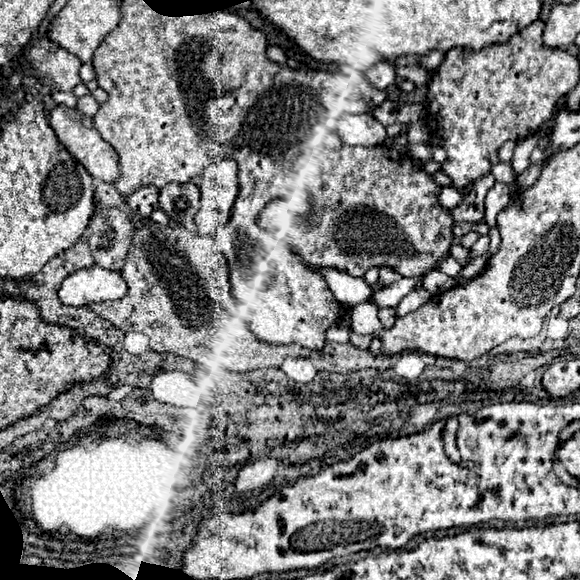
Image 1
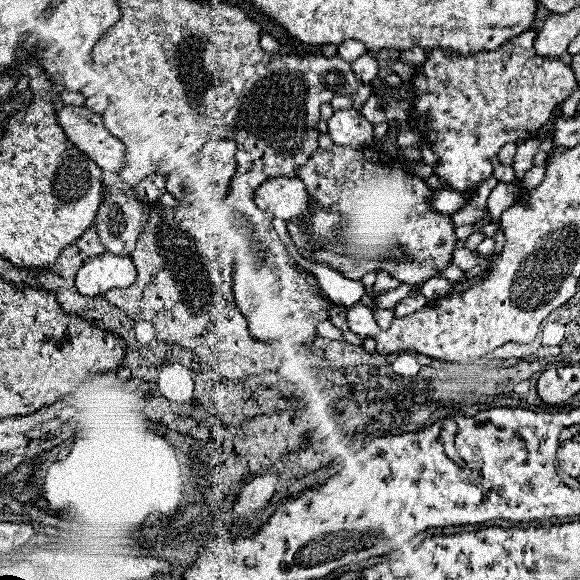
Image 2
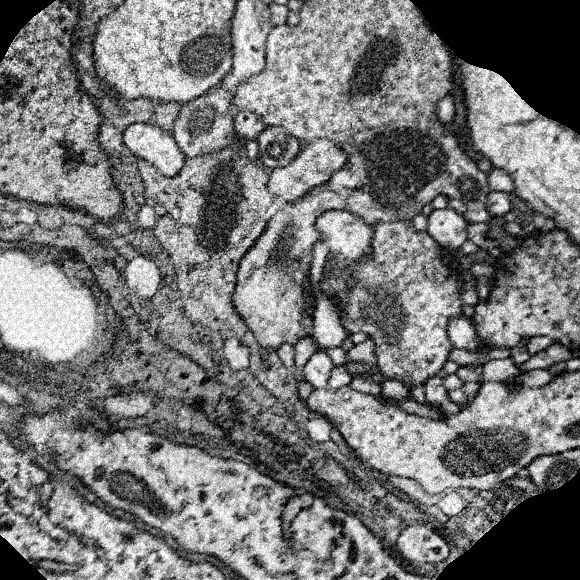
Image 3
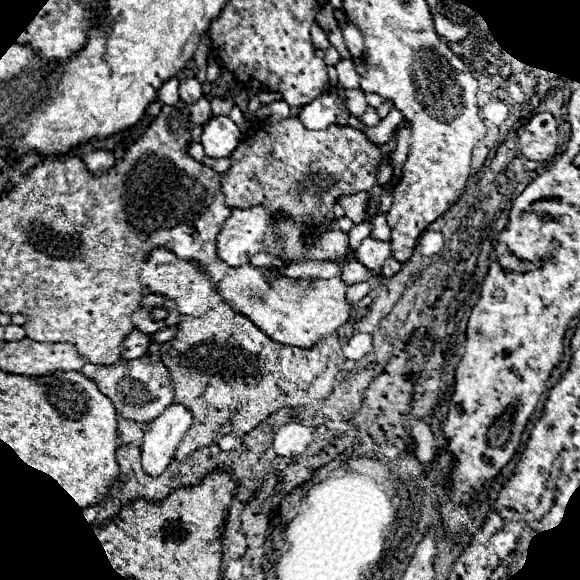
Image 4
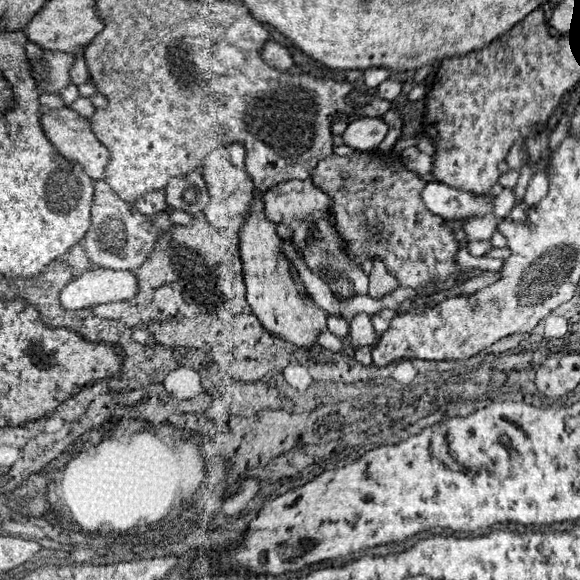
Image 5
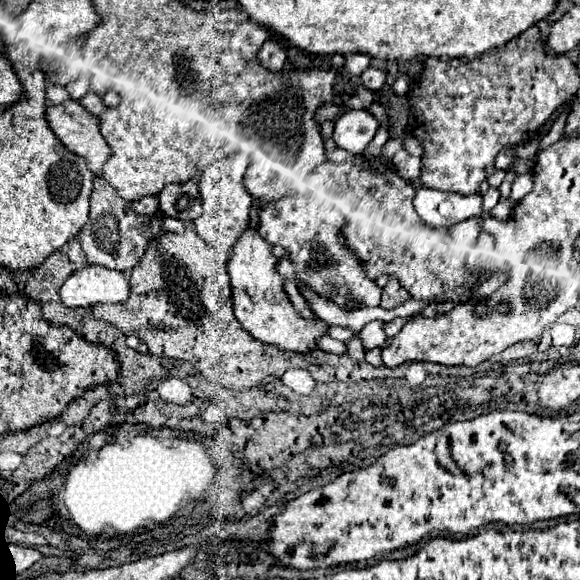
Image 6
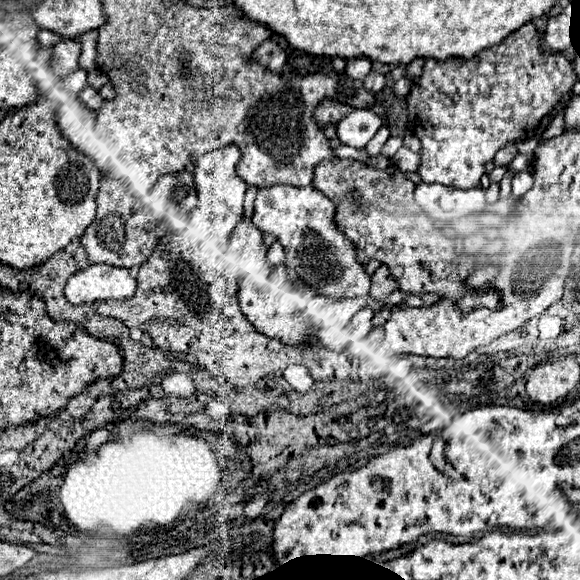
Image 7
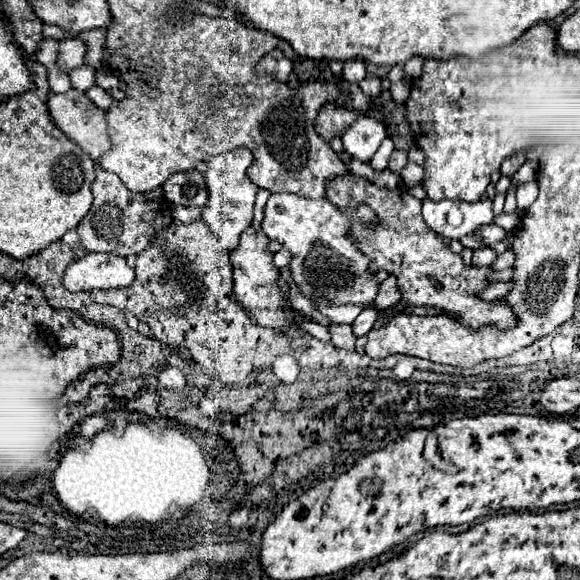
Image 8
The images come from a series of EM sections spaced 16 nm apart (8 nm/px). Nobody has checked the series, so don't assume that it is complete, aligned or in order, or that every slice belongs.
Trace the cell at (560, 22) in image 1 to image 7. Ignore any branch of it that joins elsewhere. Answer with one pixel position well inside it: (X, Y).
(562, 32)

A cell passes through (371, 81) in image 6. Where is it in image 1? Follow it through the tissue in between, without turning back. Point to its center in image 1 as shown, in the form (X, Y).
(383, 76)

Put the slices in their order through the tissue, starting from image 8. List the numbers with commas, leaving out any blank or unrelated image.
8, 7, 6, 5, 4, 3, 2, 1

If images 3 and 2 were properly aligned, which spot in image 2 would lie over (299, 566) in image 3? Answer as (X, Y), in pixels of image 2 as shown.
(493, 479)

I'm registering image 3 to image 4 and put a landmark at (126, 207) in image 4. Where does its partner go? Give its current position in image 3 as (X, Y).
(396, 134)

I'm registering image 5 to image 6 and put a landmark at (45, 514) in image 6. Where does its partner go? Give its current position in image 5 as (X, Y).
(44, 507)

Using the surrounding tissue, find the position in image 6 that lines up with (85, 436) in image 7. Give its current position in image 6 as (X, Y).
(86, 439)

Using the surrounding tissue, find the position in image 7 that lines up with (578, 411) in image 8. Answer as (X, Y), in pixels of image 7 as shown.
(562, 402)

